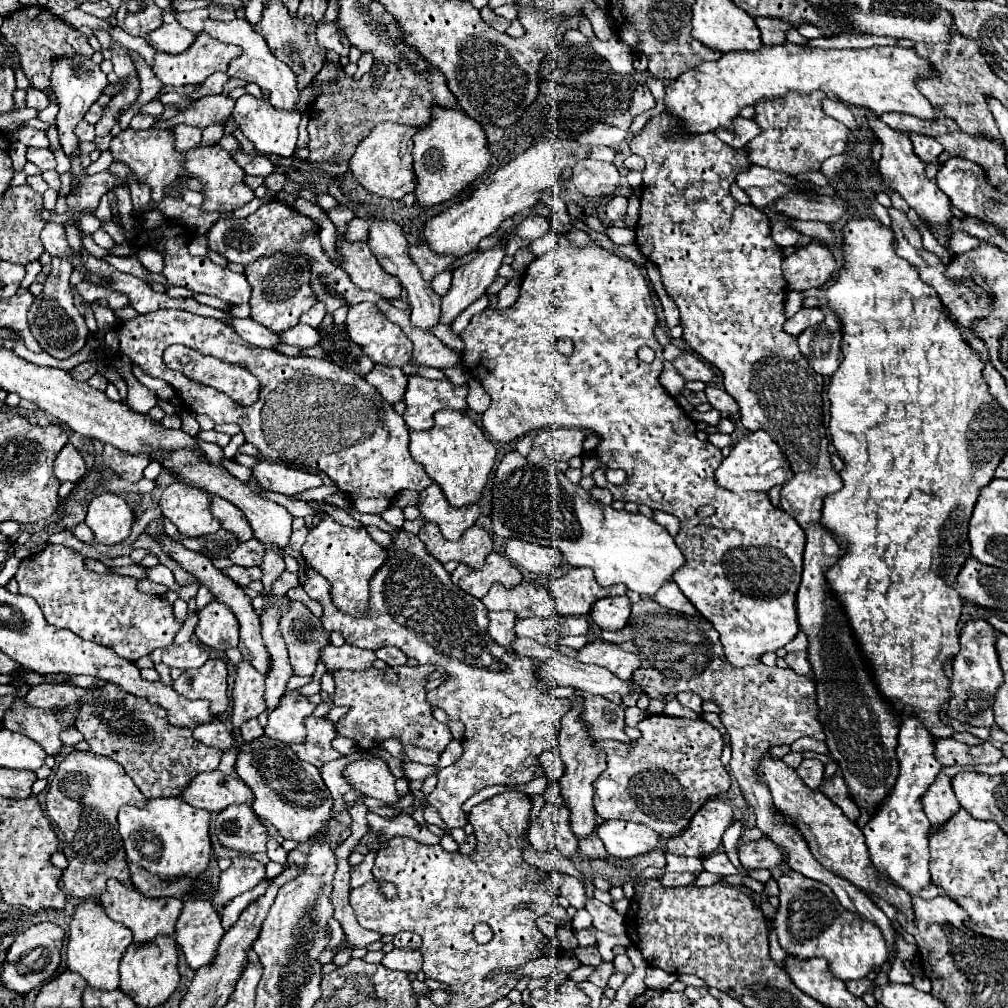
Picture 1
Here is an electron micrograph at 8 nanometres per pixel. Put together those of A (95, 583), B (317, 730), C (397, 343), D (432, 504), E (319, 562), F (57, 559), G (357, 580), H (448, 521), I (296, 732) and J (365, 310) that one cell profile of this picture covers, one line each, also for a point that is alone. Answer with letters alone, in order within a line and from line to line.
A F
B
C J
D H
E G
I

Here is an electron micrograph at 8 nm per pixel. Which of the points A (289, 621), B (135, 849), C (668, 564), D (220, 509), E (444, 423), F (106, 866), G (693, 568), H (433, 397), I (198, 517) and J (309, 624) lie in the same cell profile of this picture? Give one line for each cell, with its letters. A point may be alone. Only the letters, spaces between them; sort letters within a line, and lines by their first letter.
A J
B
C
D
E
F
G
H
I

